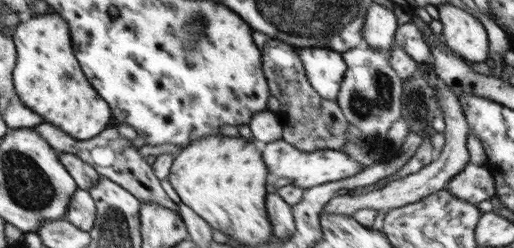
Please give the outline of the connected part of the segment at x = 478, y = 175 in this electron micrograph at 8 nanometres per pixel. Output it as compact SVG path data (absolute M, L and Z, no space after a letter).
M468 163L445 189L460 200L478 204L495 196L495 181L488 168Z

